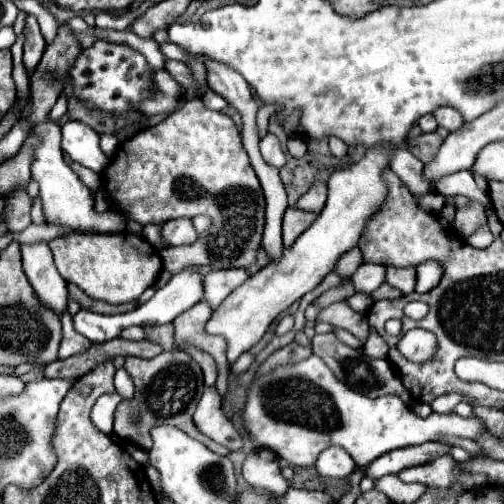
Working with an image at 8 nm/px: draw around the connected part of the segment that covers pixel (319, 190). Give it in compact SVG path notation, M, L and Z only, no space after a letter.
M328 168L318 170L314 186L298 200L296 206L298 206L300 210L308 210L308 212L320 214L322 208L324 208L324 202L326 202L326 192L328 192L326 184L328 184L328 178L330 178L330 170L328 170Z

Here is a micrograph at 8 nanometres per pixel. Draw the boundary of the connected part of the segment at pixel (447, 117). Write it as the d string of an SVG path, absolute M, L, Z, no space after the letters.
M440 106L436 108L434 112L434 118L438 120L438 126L450 130L450 132L456 132L464 122L462 122L462 116L456 108L450 108L450 106Z

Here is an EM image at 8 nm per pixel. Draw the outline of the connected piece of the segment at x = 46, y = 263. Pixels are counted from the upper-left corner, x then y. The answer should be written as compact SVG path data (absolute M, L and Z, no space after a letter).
M38 242L32 246L22 246L22 266L28 282L36 292L36 298L56 314L66 312L68 304L66 282L54 266L48 244Z

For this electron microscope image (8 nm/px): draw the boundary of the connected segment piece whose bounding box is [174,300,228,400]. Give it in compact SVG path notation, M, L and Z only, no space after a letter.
M200 300L196 306L180 314L174 320L174 350L182 350L184 344L190 344L194 348L200 348L212 354L218 364L218 372L220 372L216 388L224 400L226 398L226 378L228 378L228 360L224 356L226 344L224 344L224 338L214 338L204 332L204 324L208 322L208 316L212 316L212 308L210 304L206 304L206 300Z

